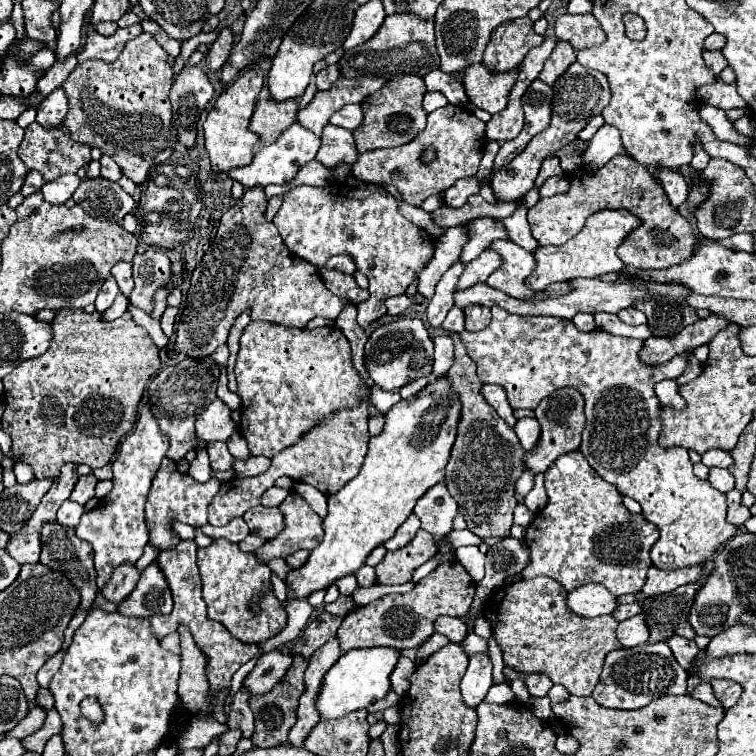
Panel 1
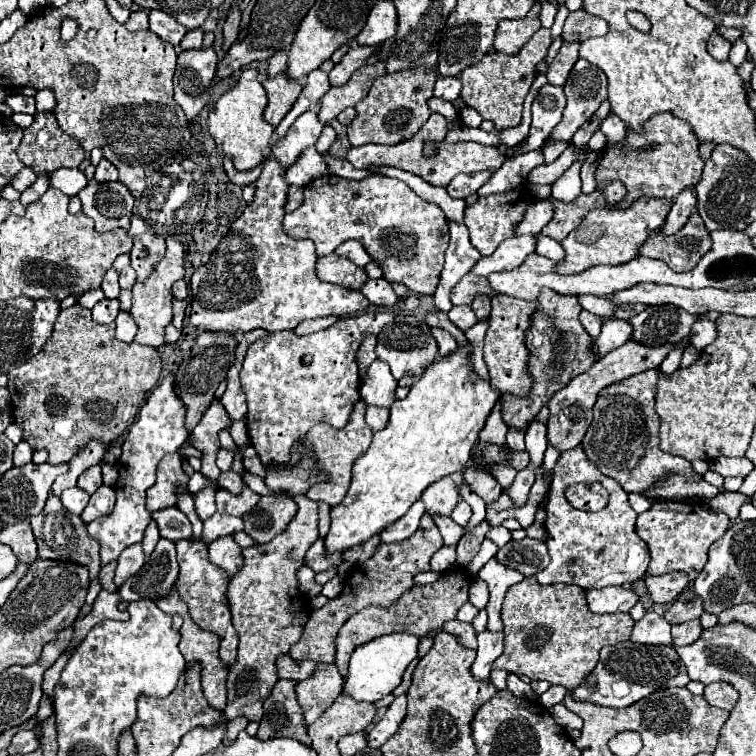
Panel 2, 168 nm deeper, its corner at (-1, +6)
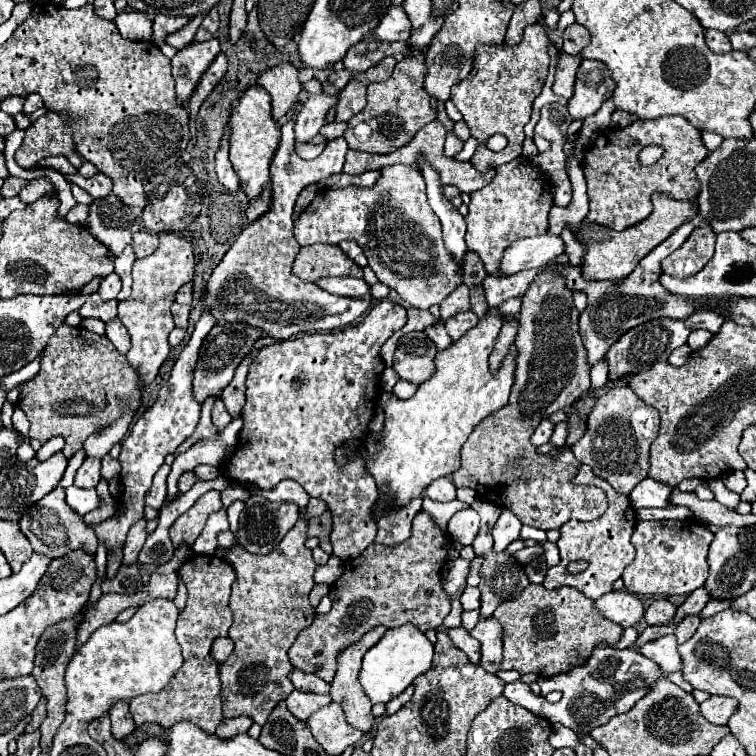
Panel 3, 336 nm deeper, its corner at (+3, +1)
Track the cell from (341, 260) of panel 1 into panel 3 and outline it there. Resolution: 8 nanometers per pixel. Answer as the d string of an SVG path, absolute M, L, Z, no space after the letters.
M343 240L339 246L341 246L341 250L343 250L355 264L359 264L361 268L367 266L367 258L365 258L365 254L363 254L363 248L361 248L355 240Z

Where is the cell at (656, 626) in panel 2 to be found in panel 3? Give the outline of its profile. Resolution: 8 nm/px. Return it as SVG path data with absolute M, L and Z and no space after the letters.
M673 634L645 644L645 648L641 648L641 654L653 660L665 674L673 674L683 668L681 656L677 652L677 638Z

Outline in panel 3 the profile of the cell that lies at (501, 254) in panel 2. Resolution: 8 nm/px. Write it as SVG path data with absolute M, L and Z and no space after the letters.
M541 234L525 240L517 240L513 246L509 246L503 254L503 262L499 268L499 276L515 274L529 268L543 268L557 256L565 252L565 242L561 236L553 234Z

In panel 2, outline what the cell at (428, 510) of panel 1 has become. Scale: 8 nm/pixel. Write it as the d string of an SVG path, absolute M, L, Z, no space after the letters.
M443 477L435 483L431 483L423 495L421 501L425 503L425 511L431 517L449 517L455 505L459 503L459 487L451 477Z

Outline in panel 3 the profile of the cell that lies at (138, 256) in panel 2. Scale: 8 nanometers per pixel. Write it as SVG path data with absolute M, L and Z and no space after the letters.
M143 228L133 232L133 250L135 250L137 258L153 254L155 248L157 248L157 234L155 232L149 232Z

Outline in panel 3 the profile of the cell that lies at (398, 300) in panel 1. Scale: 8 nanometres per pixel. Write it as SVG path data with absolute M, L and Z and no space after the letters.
M323 278L315 282L319 288L323 288L329 294L337 294L337 296L367 296L369 294L369 284L365 280L357 280L357 278Z

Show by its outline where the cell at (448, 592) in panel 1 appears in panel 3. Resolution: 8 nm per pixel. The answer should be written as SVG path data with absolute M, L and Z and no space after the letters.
M379 626L373 628L373 632L367 632L355 646L341 652L337 658L337 674L331 684L331 698L333 702L341 704L345 710L345 720L361 730L363 734L371 732L375 726L375 716L371 714L371 702L363 692L363 686L359 682L361 672L361 658L365 652L379 642L379 638L387 632L387 628Z

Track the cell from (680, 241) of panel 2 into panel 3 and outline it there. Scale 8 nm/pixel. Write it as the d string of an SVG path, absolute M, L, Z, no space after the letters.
M709 226L695 228L687 242L663 260L663 272L675 278L687 278L703 270L715 252L717 234Z

